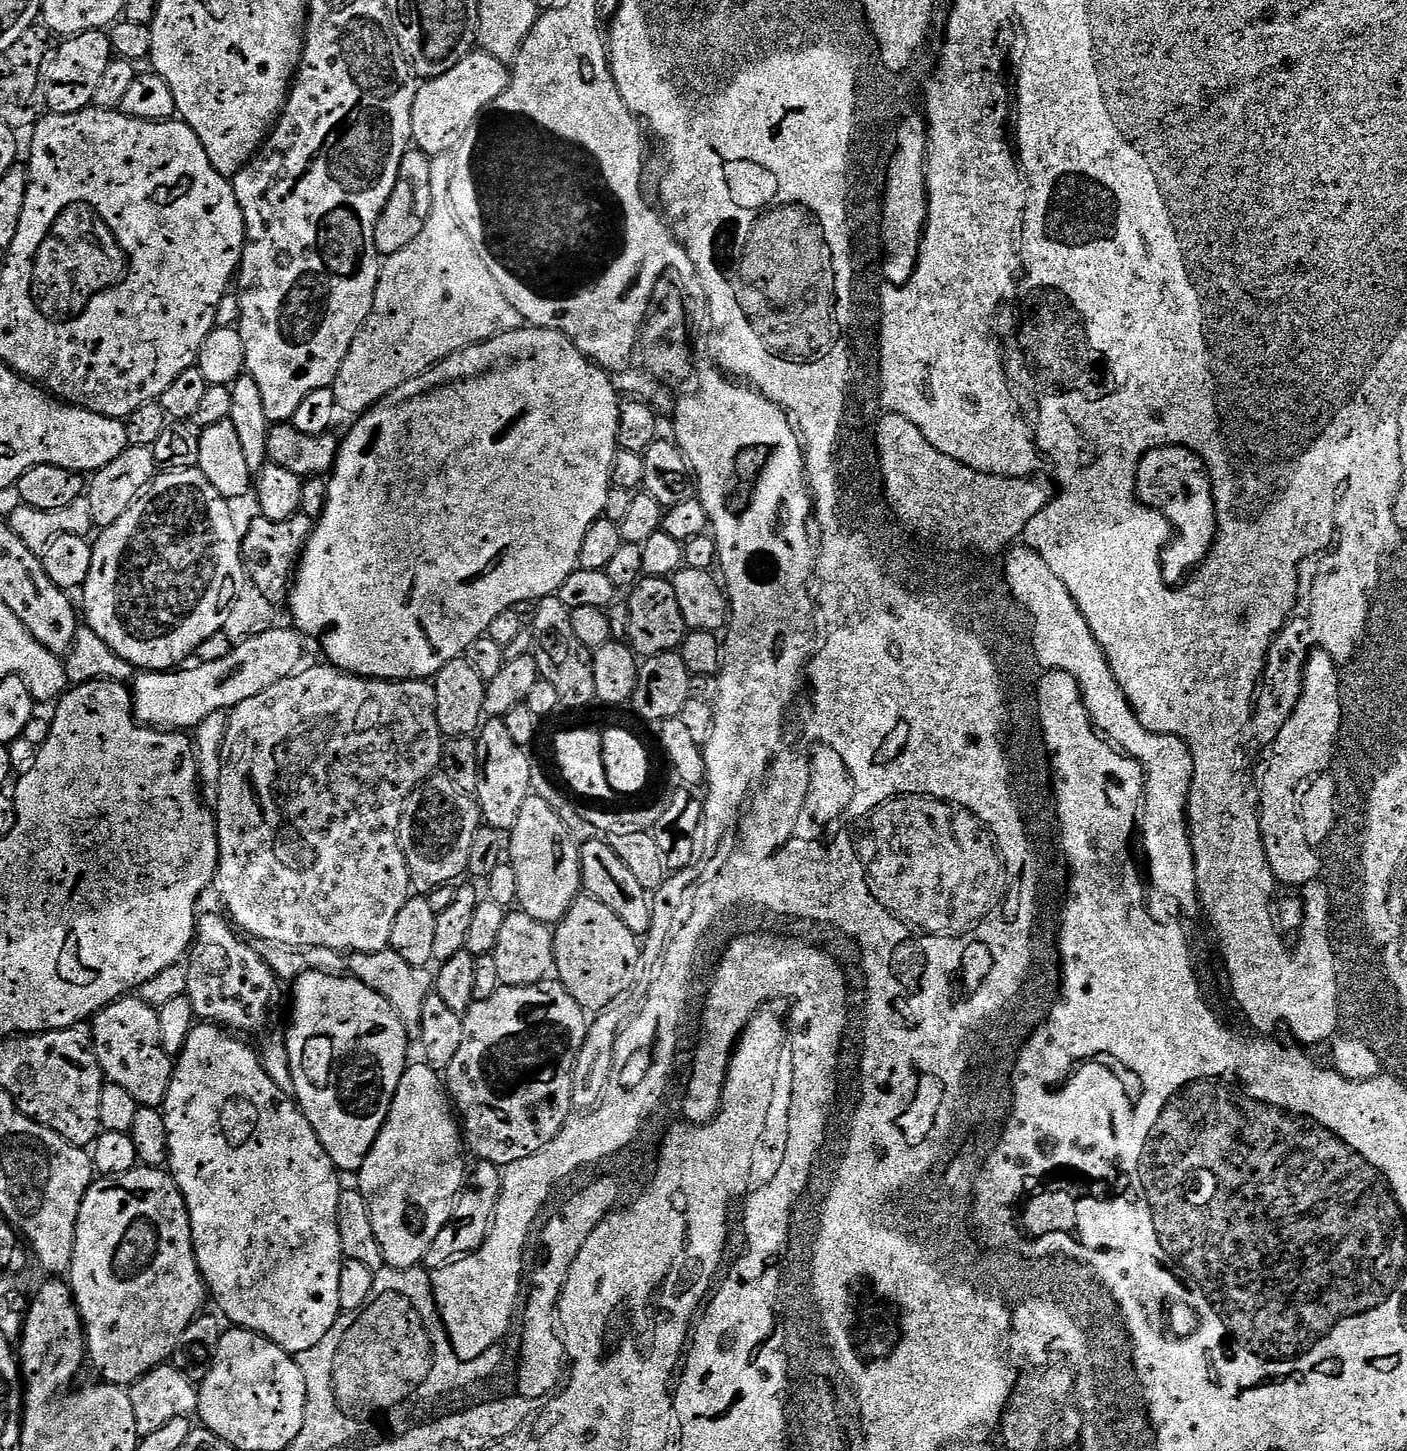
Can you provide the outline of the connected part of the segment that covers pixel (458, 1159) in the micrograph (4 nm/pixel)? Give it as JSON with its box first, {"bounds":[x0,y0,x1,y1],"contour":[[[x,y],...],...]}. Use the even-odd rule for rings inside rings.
{"bounds":[358,1062,464,1270],"contour":[[[427,1062],[409,1063],[402,1082],[398,1082],[390,1114],[358,1173],[358,1191],[369,1208],[374,1235],[387,1267],[403,1270],[423,1265],[425,1254],[449,1227],[456,1195],[464,1188],[464,1156],[462,1128],[441,1073]]]}

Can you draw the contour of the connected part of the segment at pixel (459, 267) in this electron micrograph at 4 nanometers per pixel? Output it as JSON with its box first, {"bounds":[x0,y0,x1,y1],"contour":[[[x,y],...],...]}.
{"bounds":[331,151,521,414],"contour":[[[453,151],[431,157],[432,213],[428,216],[426,226],[422,234],[418,234],[418,238],[410,242],[410,246],[383,261],[370,318],[354,338],[338,370],[338,378],[331,386],[336,407],[341,413],[363,414],[377,400],[383,400],[387,392],[398,387],[404,380],[419,376],[437,360],[443,360],[459,348],[469,348],[471,344],[488,340],[500,332],[513,332],[515,328],[521,327],[518,310],[510,306],[510,298],[502,294],[502,286],[494,282],[490,266],[482,262],[478,250],[474,250],[474,242],[470,242],[460,219],[456,217],[456,211],[448,197],[448,185],[452,180],[454,168]]]}

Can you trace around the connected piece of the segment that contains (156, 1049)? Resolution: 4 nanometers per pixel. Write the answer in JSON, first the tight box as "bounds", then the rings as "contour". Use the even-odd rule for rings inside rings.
{"bounds":[90,994,174,1109],"contour":[[[129,994],[116,1000],[115,1003],[108,1005],[103,1011],[91,1017],[90,1035],[96,1049],[96,1057],[100,1062],[100,1068],[103,1070],[105,1077],[111,1083],[122,1086],[122,1090],[126,1090],[126,1094],[130,1094],[136,1099],[137,1105],[159,1109],[168,1094],[174,1067],[173,1057],[168,1056],[163,1048],[159,1011],[155,1007],[148,1005],[146,1001]]]}

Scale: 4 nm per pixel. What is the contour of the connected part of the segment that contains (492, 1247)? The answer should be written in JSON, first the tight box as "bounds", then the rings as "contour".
{"bounds":[431,1140,574,1363],"contour":[[[553,1140],[530,1158],[507,1165],[502,1172],[503,1190],[496,1201],[496,1214],[483,1246],[464,1259],[431,1273],[436,1304],[452,1349],[460,1360],[477,1363],[488,1354],[492,1340],[506,1337],[524,1284],[526,1255],[538,1216],[556,1186],[574,1177],[574,1168],[560,1164],[556,1172],[556,1144]]]}

